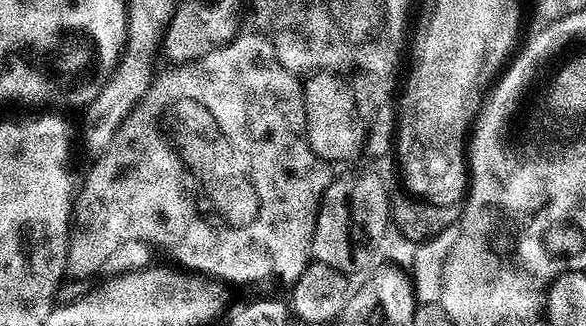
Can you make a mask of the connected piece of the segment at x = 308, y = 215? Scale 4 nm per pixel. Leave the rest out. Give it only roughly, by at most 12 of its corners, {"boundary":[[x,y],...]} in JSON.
{"boundary":[[239,33],[93,159],[67,275],[129,242],[223,284],[310,265],[303,83]]}

